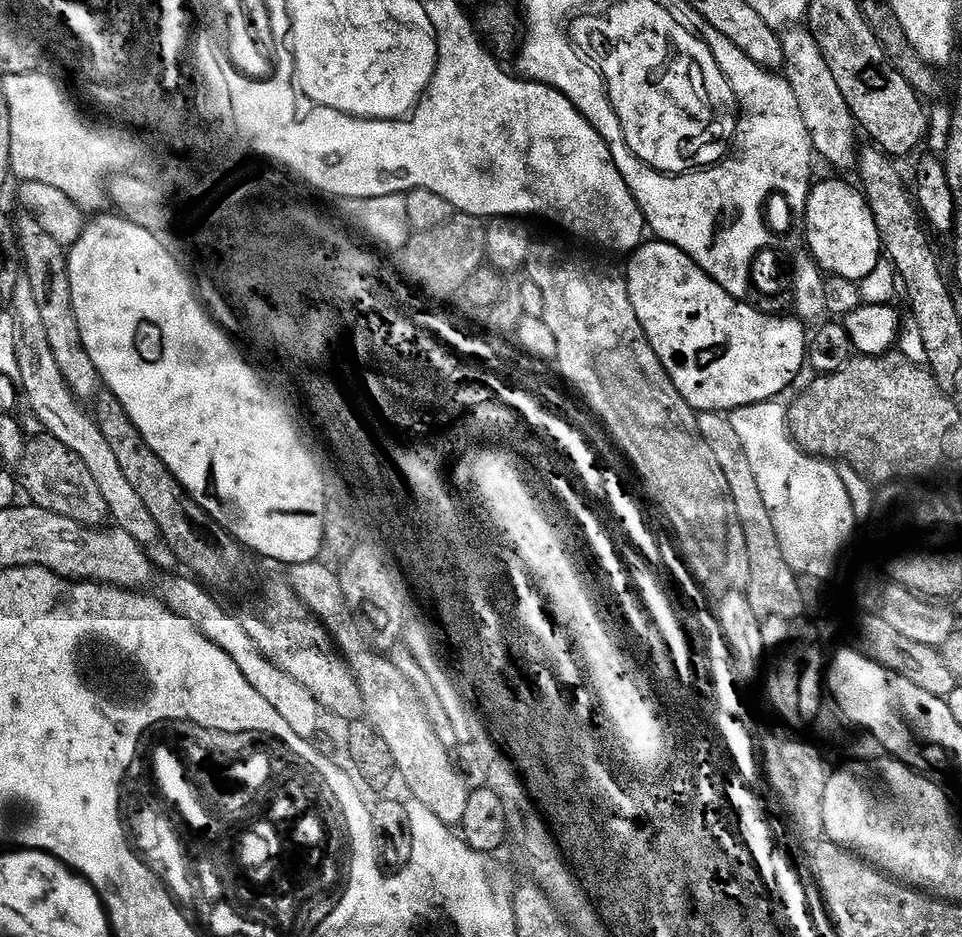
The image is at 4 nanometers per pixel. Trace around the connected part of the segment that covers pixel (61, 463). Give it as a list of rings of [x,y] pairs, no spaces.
[[[40,434],[37,440],[29,439],[22,463],[24,470],[24,480],[22,476],[22,484],[28,487],[27,499],[36,507],[42,510],[50,510],[54,514],[62,514],[66,518],[70,518],[79,524],[85,524],[88,528],[100,528],[109,523],[108,507],[106,506],[106,498],[102,498],[102,490],[98,490],[98,482],[94,482],[94,474],[90,474],[90,470],[86,470],[86,462],[82,462],[82,458],[78,458],[78,454],[74,454],[74,450],[70,450],[62,442],[58,442],[58,438],[47,434]]]

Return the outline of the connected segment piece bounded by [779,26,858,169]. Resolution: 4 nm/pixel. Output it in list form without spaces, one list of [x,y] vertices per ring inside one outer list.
[[[793,26],[783,29],[779,33],[779,38],[786,51],[789,69],[792,68],[790,81],[804,115],[803,131],[812,134],[810,140],[815,151],[819,155],[821,152],[834,167],[855,169],[858,164],[858,121],[852,115],[838,82],[834,82],[834,74],[822,54],[815,35],[809,29],[807,32],[804,26]]]

